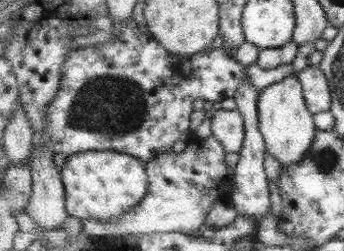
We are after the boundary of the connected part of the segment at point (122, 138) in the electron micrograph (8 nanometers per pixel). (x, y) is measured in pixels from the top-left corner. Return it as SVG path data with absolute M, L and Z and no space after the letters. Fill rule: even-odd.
M113 18L113 35L118 39L116 43L105 43L105 44L94 44L88 45L86 47L81 47L75 49L69 57L69 60L65 63L63 68L63 78L61 79L61 90L57 93L55 100L50 104L49 112L48 112L48 122L47 129L43 131L43 134L49 138L49 148L51 148L51 152L53 156L56 154L63 154L68 159L73 155L77 155L78 153L89 152L89 151L115 151L123 154L127 154L133 157L136 157L141 163L147 164L151 163L153 160L156 160L157 157L167 153L169 150L173 148L173 144L177 142L177 140L181 140L183 138L183 134L190 133L189 126L191 126L191 114L193 114L193 102L195 102L195 98L204 98L206 100L220 100L222 98L234 98L238 88L241 86L241 83L244 83L245 79L251 79L252 83L255 87L257 87L260 91L268 86L271 86L274 82L279 82L288 76L296 74L295 68L293 68L293 64L284 64L280 67L265 70L261 68L256 63L252 63L249 66L241 65L239 62L234 59L234 57L227 51L224 50L224 45L215 49L211 46L206 48L203 52L199 52L193 56L194 60L192 61L192 73L190 77L186 77L183 72L177 67L177 64L169 62L169 54L167 48L164 47L163 44L160 43L159 40L156 39L155 36L148 30L143 31L135 20L124 20L123 22L119 22L118 20Z

